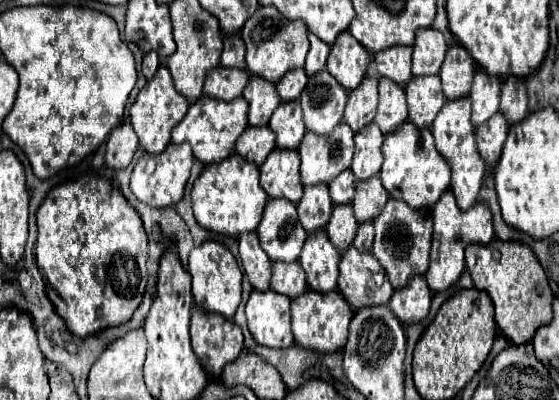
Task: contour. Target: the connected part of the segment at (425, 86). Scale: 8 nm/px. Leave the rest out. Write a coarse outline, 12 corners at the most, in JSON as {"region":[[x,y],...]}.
{"region":[[439,75],[405,85],[409,121],[431,127],[445,103]]}

